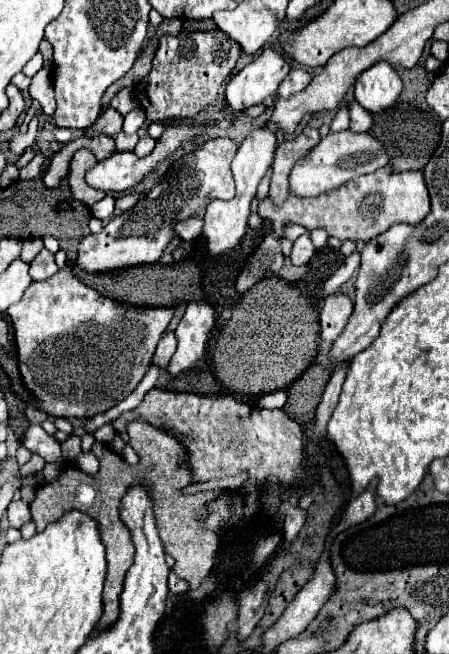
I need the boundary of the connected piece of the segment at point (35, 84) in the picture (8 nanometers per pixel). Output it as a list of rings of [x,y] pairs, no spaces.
[[[47,68],[39,70],[39,72],[33,76],[31,86],[29,86],[29,94],[31,94],[31,98],[35,98],[35,100],[41,102],[43,114],[53,116],[51,112],[55,112],[55,94],[53,94],[53,84],[51,84],[49,70],[47,70]]]

